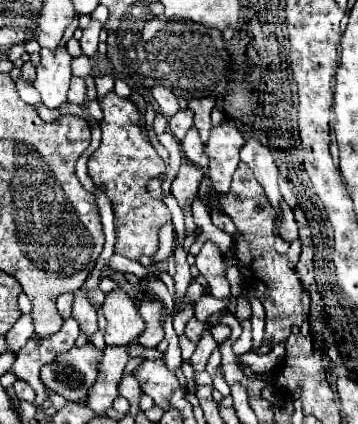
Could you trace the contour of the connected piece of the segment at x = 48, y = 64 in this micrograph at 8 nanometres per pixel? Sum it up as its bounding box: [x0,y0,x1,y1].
[34,46,72,108]

